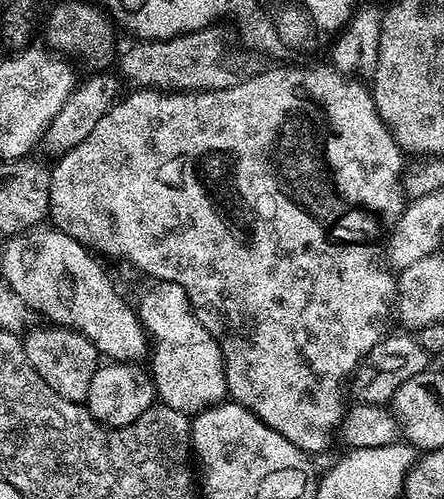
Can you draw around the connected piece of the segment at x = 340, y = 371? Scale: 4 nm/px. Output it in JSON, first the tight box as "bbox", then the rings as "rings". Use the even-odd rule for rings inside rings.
{"bbox":[48,65,408,453],"rings":[[[274,65],[271,71],[270,68],[264,69],[256,77],[252,77],[240,85],[232,85],[232,89],[220,89],[219,91],[131,90],[132,93],[127,99],[126,96],[119,98],[113,109],[108,113],[104,113],[104,117],[100,117],[100,122],[97,123],[96,129],[92,129],[92,133],[88,133],[88,137],[84,137],[84,141],[80,141],[80,145],[76,145],[68,153],[60,156],[55,162],[58,164],[53,164],[50,173],[50,214],[48,219],[58,230],[68,233],[73,239],[78,240],[79,243],[87,248],[93,249],[95,252],[103,251],[104,254],[111,255],[114,259],[123,259],[124,262],[131,263],[136,270],[143,271],[146,275],[151,275],[149,277],[151,280],[175,282],[176,285],[180,285],[180,288],[184,289],[184,293],[189,297],[196,317],[219,343],[223,353],[223,363],[226,366],[229,398],[233,402],[239,403],[242,407],[246,407],[257,419],[264,421],[264,425],[276,429],[276,433],[280,433],[280,437],[292,441],[292,445],[296,445],[301,451],[315,453],[314,451],[328,450],[330,442],[336,439],[336,432],[342,425],[343,416],[348,410],[348,402],[346,403],[348,384],[351,382],[355,371],[362,365],[362,360],[365,356],[383,338],[382,322],[389,315],[391,318],[392,308],[395,306],[398,293],[398,281],[395,272],[384,262],[383,248],[381,246],[377,247],[374,242],[381,237],[382,230],[384,230],[384,235],[387,229],[393,229],[397,225],[398,219],[402,216],[402,211],[406,208],[408,196],[402,190],[402,174],[404,172],[402,158],[404,158],[404,152],[397,141],[394,140],[394,134],[387,129],[384,121],[378,116],[371,88],[367,84],[365,87],[362,84],[365,82],[361,78],[351,77],[347,72],[340,71],[333,65],[325,65],[326,67],[294,66],[298,65]]]}

